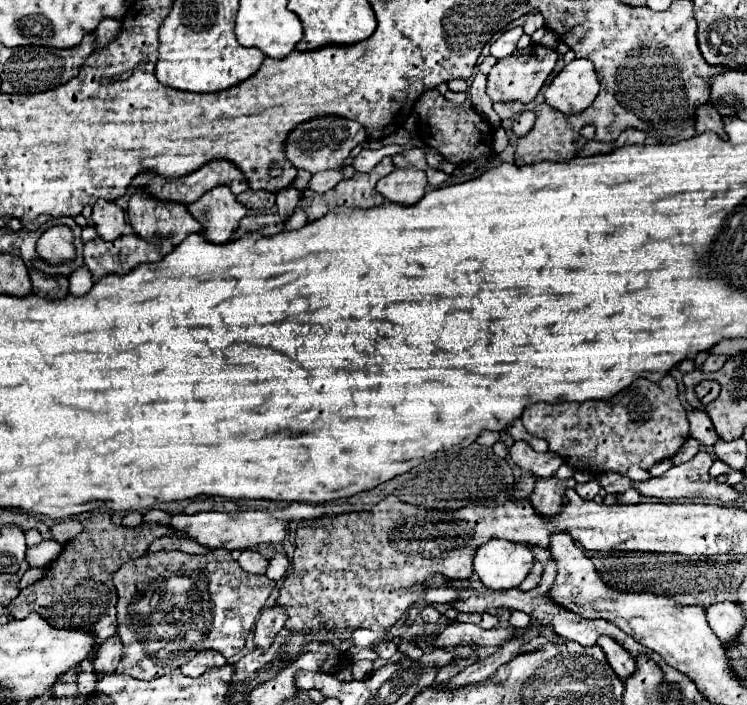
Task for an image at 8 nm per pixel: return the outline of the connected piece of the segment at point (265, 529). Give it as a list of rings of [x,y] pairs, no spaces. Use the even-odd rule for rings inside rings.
[[[289,504],[283,510],[249,510],[249,512],[241,512],[241,514],[227,514],[227,512],[197,512],[193,516],[187,514],[175,514],[171,518],[171,526],[183,534],[187,534],[191,540],[195,540],[197,544],[205,546],[205,548],[225,548],[225,550],[249,550],[255,548],[259,544],[265,542],[273,542],[273,544],[281,544],[285,538],[285,528],[291,522],[307,522],[307,520],[317,520],[317,518],[325,518],[323,514],[323,506],[313,506],[313,504]]]

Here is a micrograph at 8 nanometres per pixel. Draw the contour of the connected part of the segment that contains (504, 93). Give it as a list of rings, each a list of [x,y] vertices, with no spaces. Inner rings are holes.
[[[531,44],[525,50],[517,50],[517,54],[511,54],[507,58],[499,60],[491,68],[489,82],[487,82],[487,96],[493,102],[499,102],[499,100],[521,100],[525,104],[531,102],[537,96],[537,92],[541,90],[541,86],[545,84],[545,80],[549,78],[549,74],[553,72],[557,58],[559,58],[559,54],[555,50],[539,46],[539,44]],[[523,52],[529,52],[529,54],[523,54]]]

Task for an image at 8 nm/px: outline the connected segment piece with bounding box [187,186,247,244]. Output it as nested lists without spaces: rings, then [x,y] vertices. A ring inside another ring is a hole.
[[[227,186],[213,188],[195,204],[189,204],[187,210],[203,224],[203,236],[213,244],[225,244],[247,214],[247,208],[235,200],[235,194],[231,194]]]

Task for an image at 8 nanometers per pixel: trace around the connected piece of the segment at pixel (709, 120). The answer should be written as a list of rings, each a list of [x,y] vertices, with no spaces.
[[[703,104],[703,106],[697,108],[697,112],[695,112],[695,130],[697,132],[711,130],[711,132],[719,134],[721,138],[727,138],[727,134],[723,132],[723,118],[719,116],[719,112],[711,104]]]

